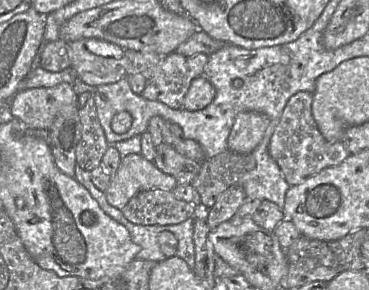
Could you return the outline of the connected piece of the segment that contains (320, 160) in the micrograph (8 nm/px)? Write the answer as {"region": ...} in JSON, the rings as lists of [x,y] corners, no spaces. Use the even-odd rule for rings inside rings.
{"region":[[[300,91],[292,95],[281,115],[269,143],[269,154],[279,165],[290,186],[324,168],[341,164],[350,153],[341,141],[330,142],[322,135],[312,114],[313,94]]]}

